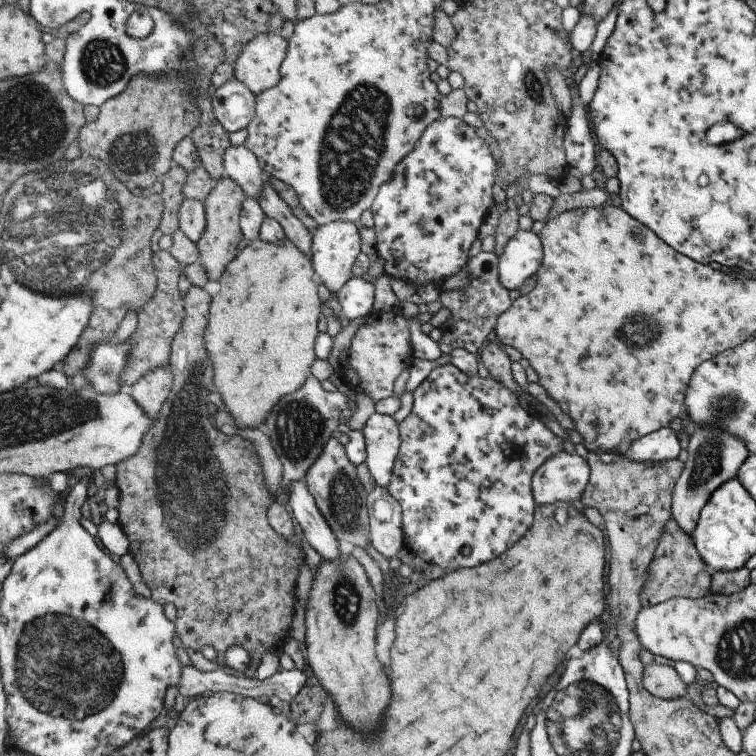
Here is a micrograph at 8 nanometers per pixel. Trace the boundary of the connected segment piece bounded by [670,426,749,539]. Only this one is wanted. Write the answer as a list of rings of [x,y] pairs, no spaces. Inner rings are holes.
[[[696,426],[696,430],[688,440],[687,459],[672,490],[670,518],[677,523],[681,532],[691,539],[700,510],[705,506],[709,495],[726,480],[736,478],[736,472],[749,452],[743,441],[727,433],[724,428],[715,430],[715,427]]]

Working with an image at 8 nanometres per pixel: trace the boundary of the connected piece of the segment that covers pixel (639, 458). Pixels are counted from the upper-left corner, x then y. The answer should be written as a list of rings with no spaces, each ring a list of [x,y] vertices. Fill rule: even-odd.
[[[663,427],[632,442],[623,456],[632,461],[655,464],[676,459],[679,449],[676,433],[669,427]]]

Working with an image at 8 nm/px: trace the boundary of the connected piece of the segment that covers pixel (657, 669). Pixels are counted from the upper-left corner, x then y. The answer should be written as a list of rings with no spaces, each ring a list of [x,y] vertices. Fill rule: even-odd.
[[[643,665],[642,684],[649,694],[660,699],[676,699],[686,694],[686,684],[673,667],[667,665]]]

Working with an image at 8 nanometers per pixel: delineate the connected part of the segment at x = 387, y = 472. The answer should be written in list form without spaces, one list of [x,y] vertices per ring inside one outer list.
[[[373,413],[367,420],[363,434],[366,436],[366,463],[379,487],[389,488],[402,438],[400,423],[394,416]]]

